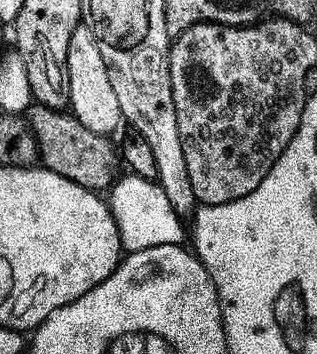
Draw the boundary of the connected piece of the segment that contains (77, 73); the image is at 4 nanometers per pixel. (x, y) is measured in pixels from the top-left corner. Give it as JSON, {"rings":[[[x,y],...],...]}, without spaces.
{"rings":[[[85,24],[79,26],[72,36],[67,68],[70,77],[69,109],[74,117],[92,132],[117,135],[118,125],[121,127],[124,122],[120,112],[120,99],[116,97],[116,88],[112,88],[112,76],[104,64],[104,56],[100,56],[100,44],[96,44],[96,36]]]}

